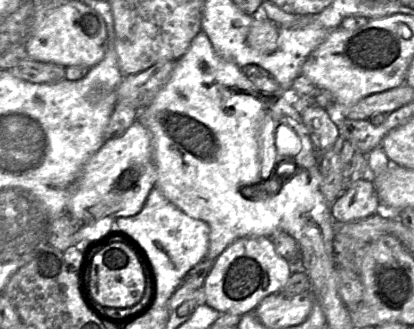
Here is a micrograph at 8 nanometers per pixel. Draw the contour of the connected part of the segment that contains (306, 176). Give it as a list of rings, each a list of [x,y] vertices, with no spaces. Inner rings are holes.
[[[200,31],[197,33],[192,39],[187,51],[176,60],[172,73],[166,83],[158,90],[158,92],[154,95],[154,97],[150,100],[150,102],[145,105],[138,113],[137,120],[141,122],[141,124],[148,129],[151,134],[152,139],[152,148],[153,148],[153,156],[154,162],[156,164],[157,170],[157,178],[156,178],[156,186],[163,195],[175,206],[181,209],[190,217],[195,219],[199,219],[207,223],[210,227],[210,235],[209,235],[209,248],[206,257],[211,260],[216,260],[216,258],[235,240],[243,237],[269,237],[274,232],[285,231],[285,223],[289,220],[289,216],[292,217],[301,217],[302,214],[309,214],[309,212],[316,206],[321,203],[328,204],[325,200],[323,193],[321,192],[321,181],[322,175],[319,167],[319,157],[316,153],[313,142],[310,138],[308,129],[304,125],[300,114],[293,108],[289,102],[287,102],[281,95],[262,95],[256,91],[253,84],[245,77],[242,73],[241,68],[232,61],[228,61],[218,55],[209,39],[204,31]],[[265,116],[272,116],[277,119],[280,119],[282,124],[287,125],[299,139],[300,144],[294,150],[291,151],[291,147],[293,145],[293,141],[287,141],[287,133],[282,131],[282,135],[286,137],[284,139],[285,146],[288,145],[288,148],[284,147],[282,142],[281,148],[279,148],[279,140],[277,140],[277,148],[278,154],[291,157],[293,162],[296,165],[296,169],[288,172],[286,174],[285,168],[285,176],[281,181],[281,187],[279,191],[275,194],[267,194],[268,188],[265,187],[257,187],[255,185],[259,185],[259,181],[261,180],[261,158],[260,158],[260,148],[258,143],[258,132],[260,126],[262,124]]]

